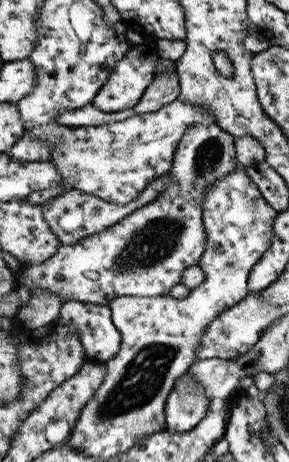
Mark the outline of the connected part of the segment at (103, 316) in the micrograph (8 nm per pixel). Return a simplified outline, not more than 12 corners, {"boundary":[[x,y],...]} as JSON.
{"boundary":[[67,301],[58,319],[74,324],[90,362],[120,351],[109,305]]}

